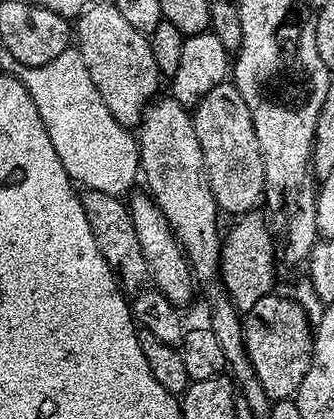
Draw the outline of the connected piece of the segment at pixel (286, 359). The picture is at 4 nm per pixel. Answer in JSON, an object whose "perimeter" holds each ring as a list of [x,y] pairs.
{"perimeter":[[[272,291],[265,299],[257,299],[243,317],[243,342],[253,369],[265,387],[265,395],[269,395],[272,402],[294,398],[301,379],[305,379],[309,371],[315,346],[313,323],[294,296],[278,297],[278,292]]]}

